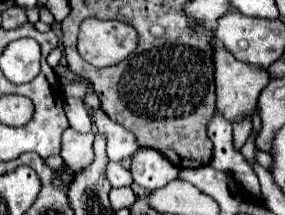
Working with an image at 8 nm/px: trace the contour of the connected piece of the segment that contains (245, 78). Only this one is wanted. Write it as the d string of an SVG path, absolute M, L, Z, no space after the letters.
M214 41L214 65L216 65L216 73L214 73L214 81L216 81L216 111L230 123L236 123L236 119L246 119L250 117L256 107L258 107L258 97L260 91L268 85L268 71L260 69L260 67L252 67L248 63L242 63L238 59L234 59L220 41Z

